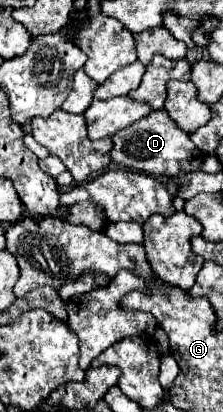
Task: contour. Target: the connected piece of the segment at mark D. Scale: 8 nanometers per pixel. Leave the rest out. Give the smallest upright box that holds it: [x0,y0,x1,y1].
[111,109,205,177]

